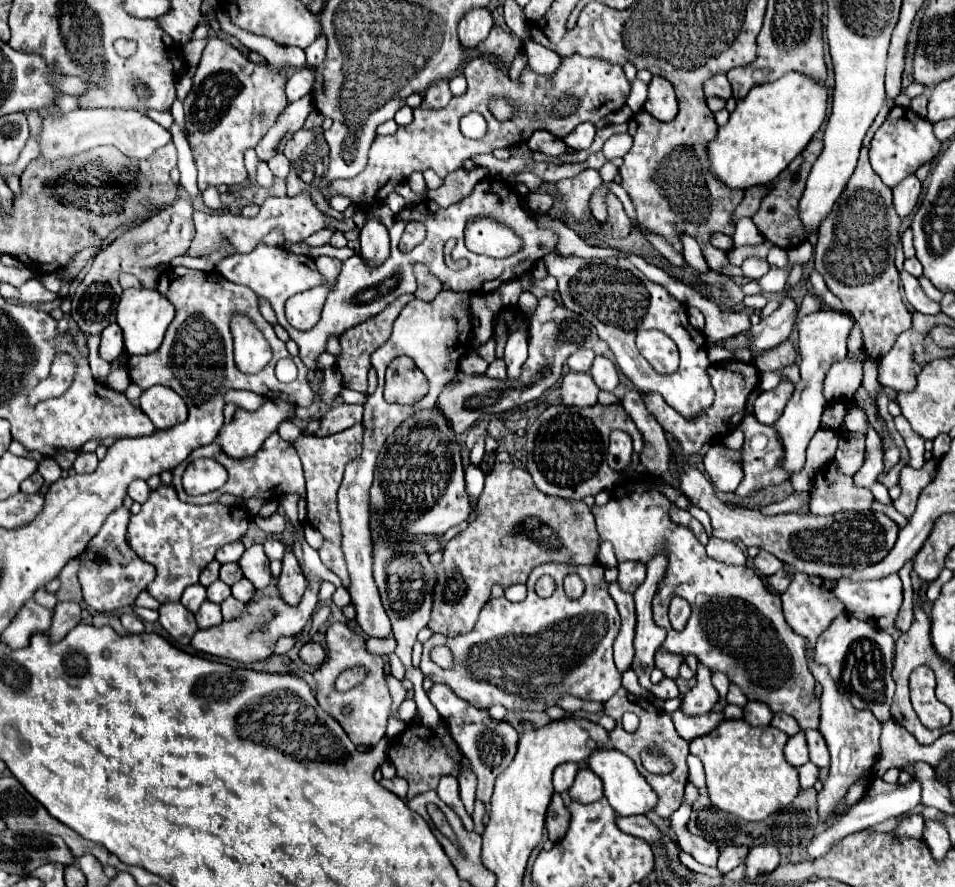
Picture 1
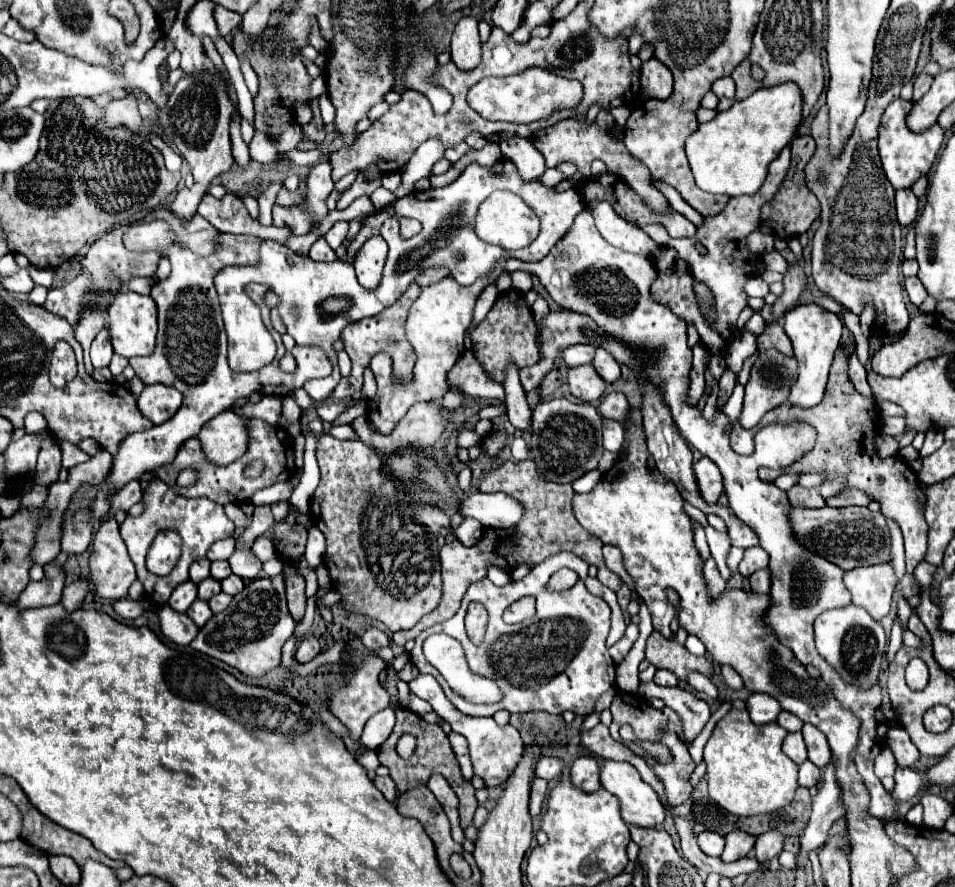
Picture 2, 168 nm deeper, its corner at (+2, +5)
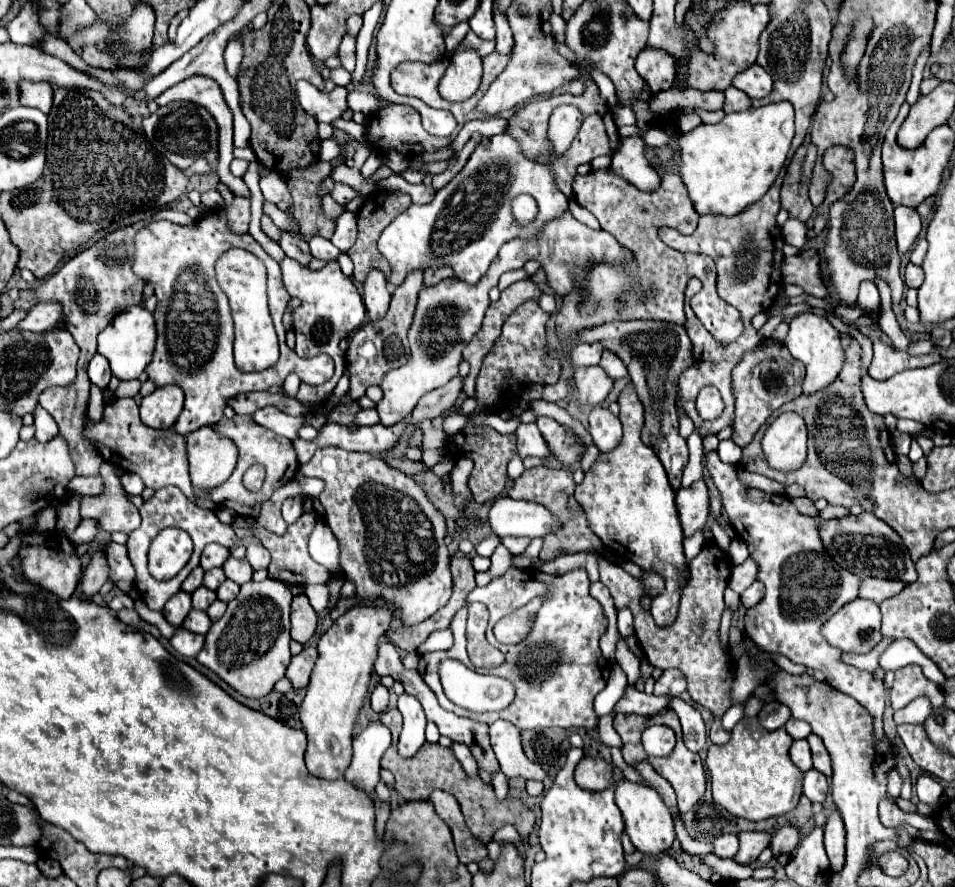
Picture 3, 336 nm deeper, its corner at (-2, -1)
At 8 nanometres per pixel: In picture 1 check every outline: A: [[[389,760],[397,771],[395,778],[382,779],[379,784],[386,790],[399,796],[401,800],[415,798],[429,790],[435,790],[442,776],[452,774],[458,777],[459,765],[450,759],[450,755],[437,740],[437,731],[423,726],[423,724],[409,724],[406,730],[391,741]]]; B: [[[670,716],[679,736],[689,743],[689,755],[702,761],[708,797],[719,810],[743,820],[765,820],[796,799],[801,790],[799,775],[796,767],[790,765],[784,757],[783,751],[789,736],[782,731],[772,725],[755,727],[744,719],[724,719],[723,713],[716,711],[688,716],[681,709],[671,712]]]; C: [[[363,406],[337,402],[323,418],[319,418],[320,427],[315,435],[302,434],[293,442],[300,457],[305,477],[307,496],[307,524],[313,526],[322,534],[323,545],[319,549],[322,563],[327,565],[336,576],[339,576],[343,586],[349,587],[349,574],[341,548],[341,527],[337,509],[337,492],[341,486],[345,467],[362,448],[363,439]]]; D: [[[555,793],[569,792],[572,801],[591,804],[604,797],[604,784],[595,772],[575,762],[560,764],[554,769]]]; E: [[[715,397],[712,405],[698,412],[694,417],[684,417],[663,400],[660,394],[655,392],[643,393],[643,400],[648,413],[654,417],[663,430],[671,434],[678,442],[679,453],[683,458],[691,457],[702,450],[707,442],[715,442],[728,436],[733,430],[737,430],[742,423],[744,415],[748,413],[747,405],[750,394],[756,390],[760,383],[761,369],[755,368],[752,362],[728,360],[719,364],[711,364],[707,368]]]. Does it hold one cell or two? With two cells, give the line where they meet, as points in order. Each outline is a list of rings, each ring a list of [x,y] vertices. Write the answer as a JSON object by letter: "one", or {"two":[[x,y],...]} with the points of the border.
{"A":{"two":[[396,775],[399,775],[407,784],[407,798]]},"B":{"two":[[724,719],[711,730],[696,736],[689,743]]},"C":{"two":[[360,423],[355,423],[329,435],[315,435]]},"D":{"two":[[580,766],[573,779],[568,791]]},"E":"one"}

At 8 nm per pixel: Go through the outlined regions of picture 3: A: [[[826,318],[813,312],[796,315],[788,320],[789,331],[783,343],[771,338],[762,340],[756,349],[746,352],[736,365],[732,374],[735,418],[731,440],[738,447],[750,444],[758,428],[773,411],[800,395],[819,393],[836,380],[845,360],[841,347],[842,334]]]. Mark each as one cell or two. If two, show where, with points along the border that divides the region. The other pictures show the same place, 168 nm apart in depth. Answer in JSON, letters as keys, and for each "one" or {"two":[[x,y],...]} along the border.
{"A":{"two":[[783,343],[788,351],[803,365],[804,376],[801,384],[801,392],[803,394]]}}

